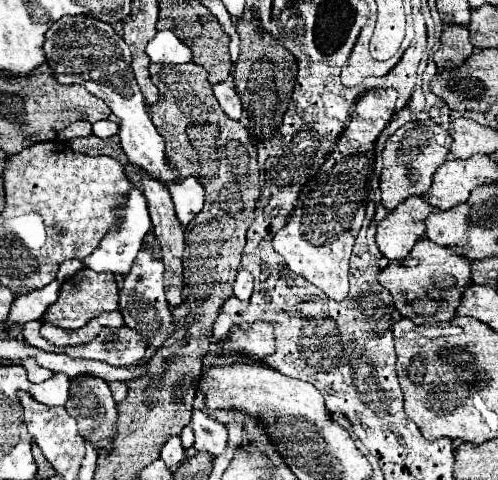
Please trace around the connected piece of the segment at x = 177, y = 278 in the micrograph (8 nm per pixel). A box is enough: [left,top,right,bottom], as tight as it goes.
[139,170,185,308]

